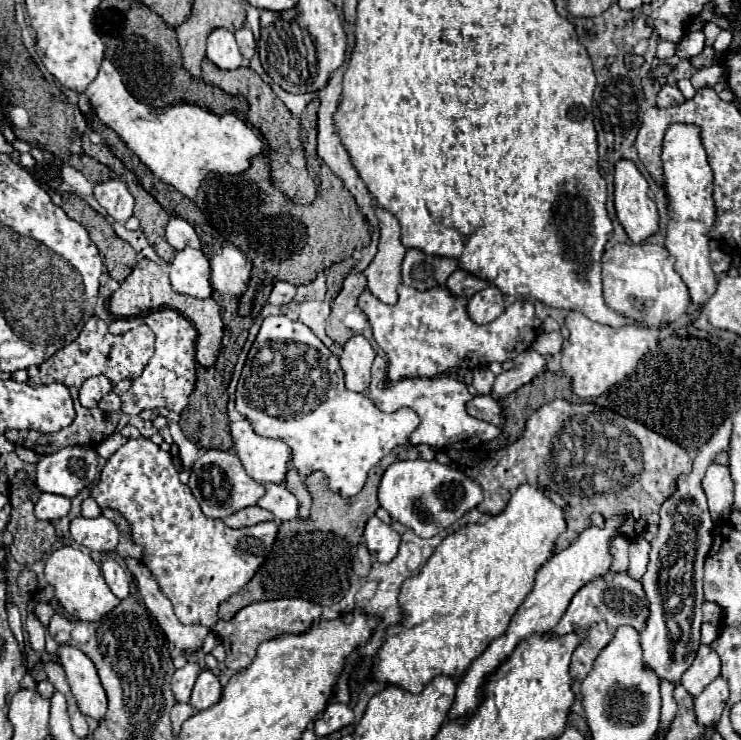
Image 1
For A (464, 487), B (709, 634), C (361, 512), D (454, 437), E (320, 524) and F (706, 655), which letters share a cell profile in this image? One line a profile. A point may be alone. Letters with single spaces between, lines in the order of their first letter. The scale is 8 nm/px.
A
B
C E
D
F

